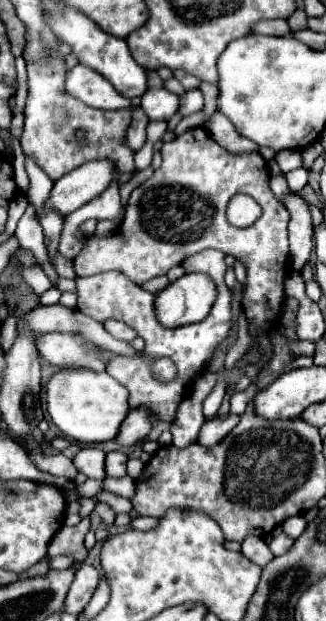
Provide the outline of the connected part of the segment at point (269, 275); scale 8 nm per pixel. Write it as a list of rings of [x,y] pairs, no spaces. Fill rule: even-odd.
[[[192,129],[182,135],[178,135],[174,141],[162,145],[162,165],[154,171],[154,175],[138,185],[126,207],[126,215],[120,223],[120,227],[110,237],[86,237],[84,249],[74,257],[74,271],[78,277],[98,275],[104,271],[120,271],[134,283],[144,283],[152,277],[166,275],[172,267],[180,265],[186,257],[196,255],[204,249],[220,249],[226,255],[236,257],[240,263],[244,263],[248,281],[246,281],[246,293],[244,293],[244,309],[248,315],[248,321],[256,323],[258,329],[262,329],[266,323],[270,327],[278,323],[280,305],[284,301],[284,277],[288,275],[288,211],[286,207],[274,197],[270,185],[270,169],[268,163],[260,153],[248,153],[248,155],[232,155],[224,151],[206,129]],[[236,193],[246,193],[262,207],[262,217],[250,225],[250,227],[234,227],[226,219],[226,205]]]

